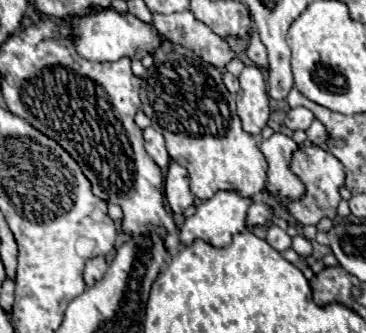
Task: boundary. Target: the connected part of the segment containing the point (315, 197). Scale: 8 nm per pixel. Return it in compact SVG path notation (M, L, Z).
M304 141L304 145L300 145L290 161L290 171L302 181L304 185L304 195L300 199L282 199L286 211L300 223L300 225L316 225L322 217L336 217L336 207L340 203L340 193L338 189L344 185L344 167L342 163L328 153L326 149L312 145L310 141Z

